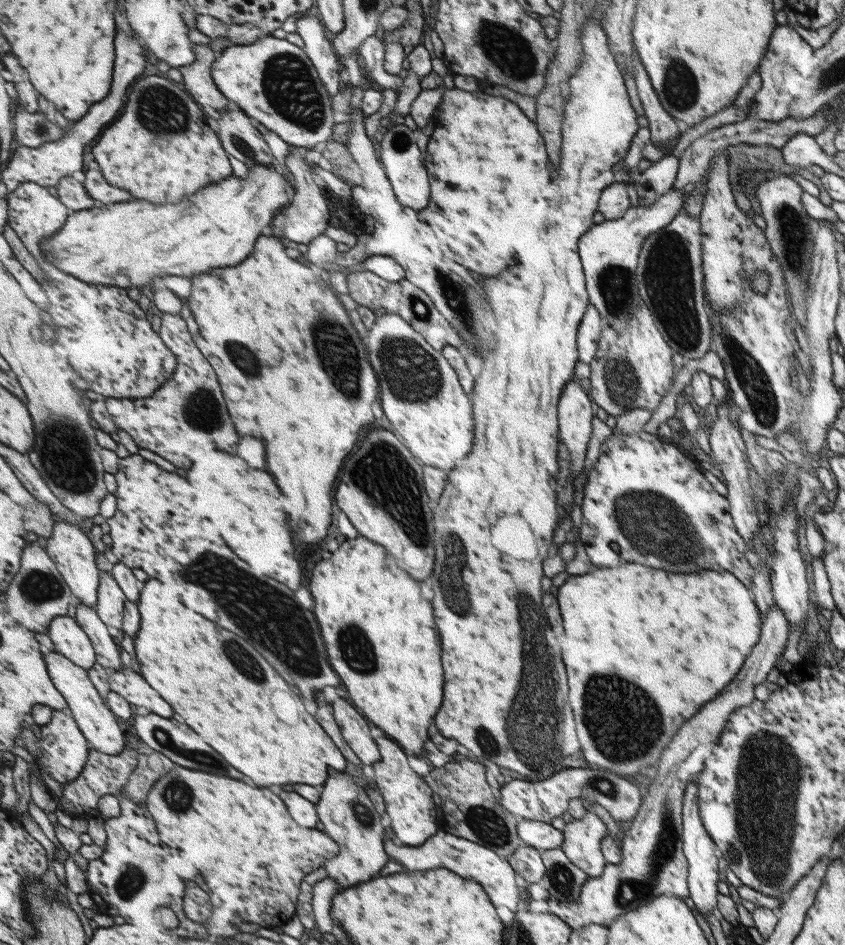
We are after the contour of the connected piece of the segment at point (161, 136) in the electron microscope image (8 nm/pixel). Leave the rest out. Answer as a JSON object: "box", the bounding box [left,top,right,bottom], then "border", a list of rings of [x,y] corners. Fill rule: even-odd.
{"box":[94,76,235,204],"border":[[[150,76],[136,84],[124,116],[120,116],[118,122],[104,132],[100,146],[94,148],[94,154],[100,160],[104,174],[108,174],[108,182],[132,192],[140,200],[156,204],[180,204],[188,196],[198,194],[202,188],[235,174],[228,150],[224,148],[220,136],[212,130],[200,104],[182,88],[182,84],[162,76]]]}

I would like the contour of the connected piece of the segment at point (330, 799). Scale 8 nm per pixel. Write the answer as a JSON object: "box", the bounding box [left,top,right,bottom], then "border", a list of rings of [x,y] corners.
{"box":[317,769,388,886],"border":[[[349,769],[334,770],[328,784],[322,786],[323,795],[320,804],[317,804],[324,831],[335,838],[343,848],[334,860],[326,866],[332,878],[338,878],[342,886],[354,886],[360,884],[360,880],[370,880],[376,872],[380,872],[388,856],[384,852],[384,828],[380,824],[380,814],[376,812],[374,804],[370,802],[364,788],[349,775]]]}

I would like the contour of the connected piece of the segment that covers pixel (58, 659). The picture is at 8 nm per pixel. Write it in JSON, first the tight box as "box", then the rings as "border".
{"box":[46,650,127,755],"border":[[[57,650],[48,653],[46,659],[56,687],[68,699],[69,707],[91,742],[91,748],[109,755],[122,754],[127,749],[126,734],[124,734],[120,722],[116,720],[116,713],[111,708],[108,708],[106,700],[102,698],[102,694],[98,692],[96,684],[92,682],[88,669],[80,666]]]}

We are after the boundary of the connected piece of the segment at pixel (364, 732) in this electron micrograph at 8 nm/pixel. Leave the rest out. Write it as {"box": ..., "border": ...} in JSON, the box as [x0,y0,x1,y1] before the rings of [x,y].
{"box":[336,697,381,765],"border":[[[340,697],[336,702],[336,718],[361,763],[372,765],[381,759],[378,745],[370,735],[368,721],[358,712],[356,706]]]}

